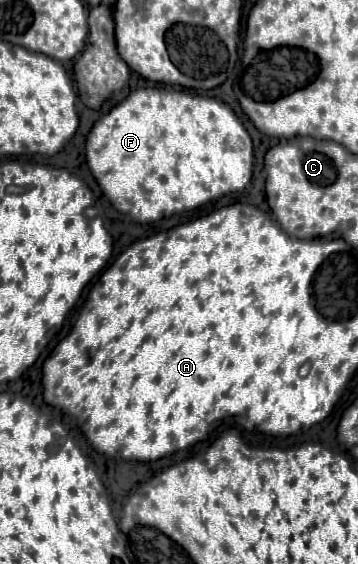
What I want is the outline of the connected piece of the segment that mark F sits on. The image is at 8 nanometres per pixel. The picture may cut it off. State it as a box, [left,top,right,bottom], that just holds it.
[85,87,253,223]

